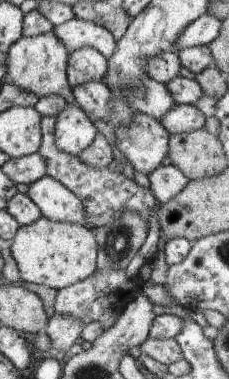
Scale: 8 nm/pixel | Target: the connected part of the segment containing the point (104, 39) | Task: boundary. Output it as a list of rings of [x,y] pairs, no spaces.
[[[76,17],[61,26],[54,26],[52,32],[63,42],[70,54],[75,50],[90,47],[101,52],[108,60],[117,47],[117,41],[109,30],[95,22]]]

